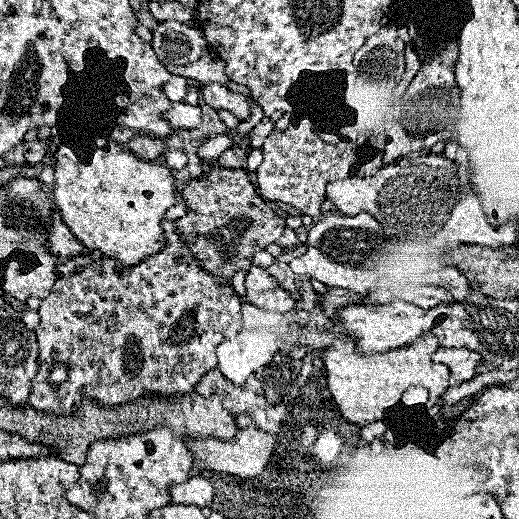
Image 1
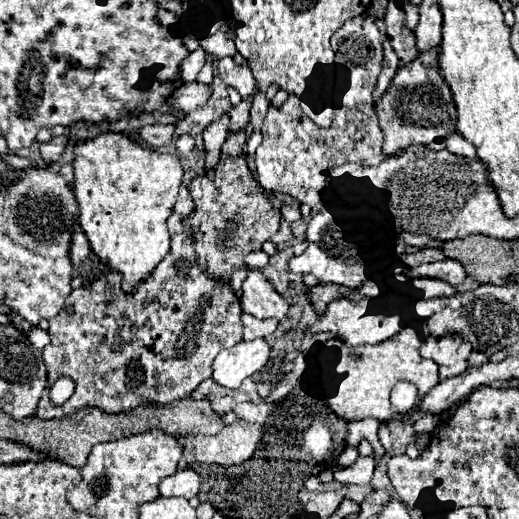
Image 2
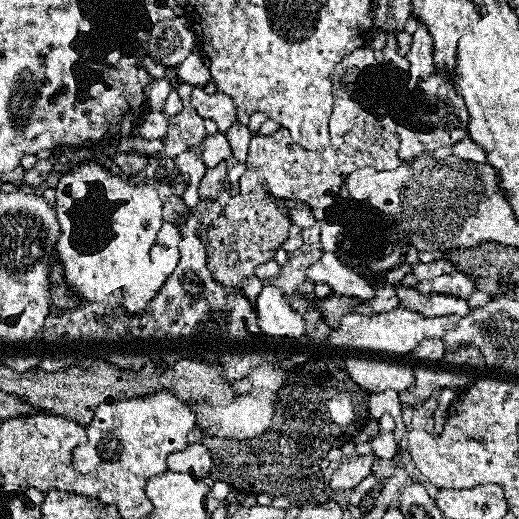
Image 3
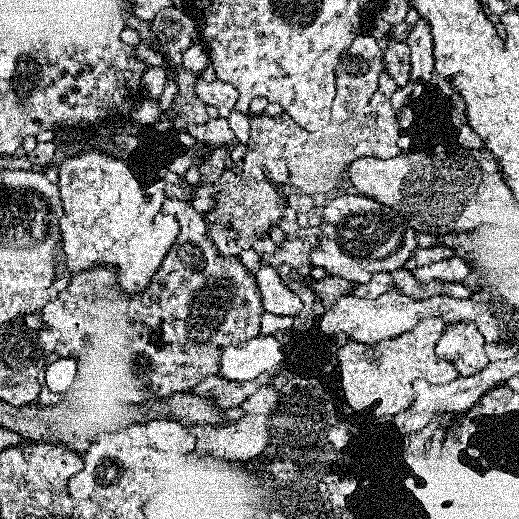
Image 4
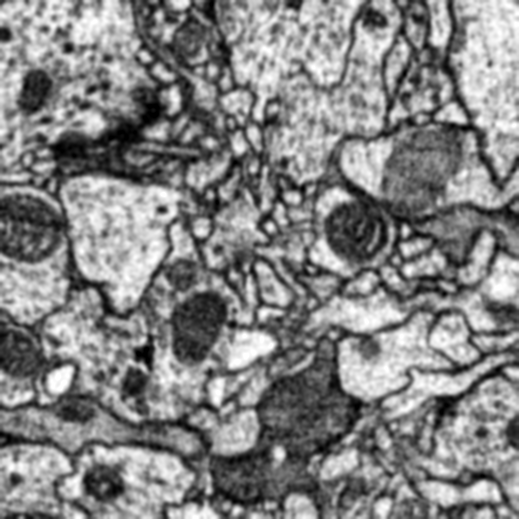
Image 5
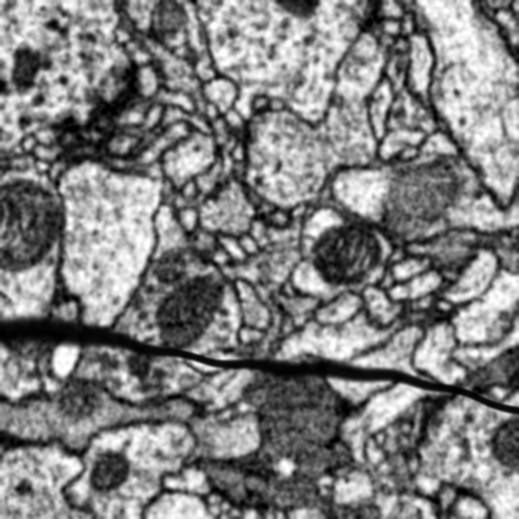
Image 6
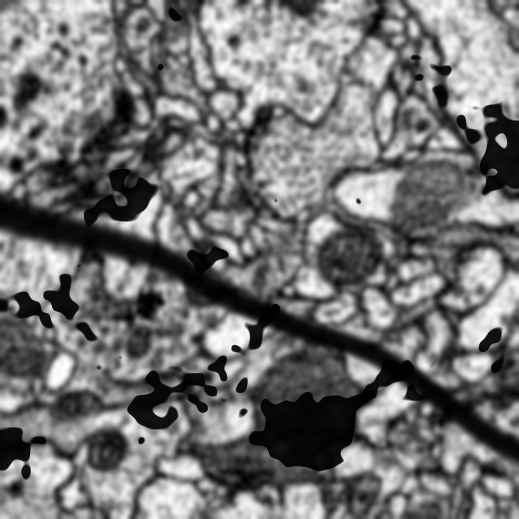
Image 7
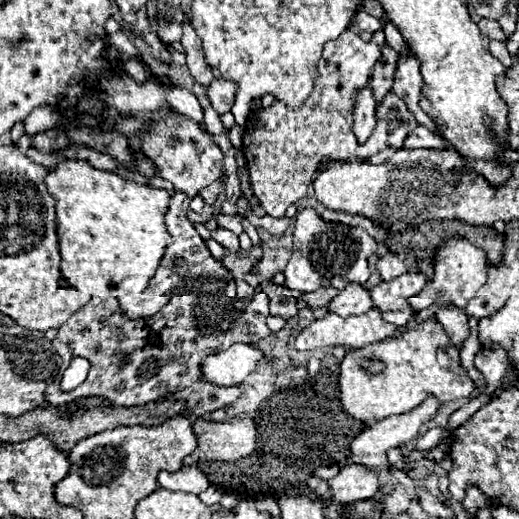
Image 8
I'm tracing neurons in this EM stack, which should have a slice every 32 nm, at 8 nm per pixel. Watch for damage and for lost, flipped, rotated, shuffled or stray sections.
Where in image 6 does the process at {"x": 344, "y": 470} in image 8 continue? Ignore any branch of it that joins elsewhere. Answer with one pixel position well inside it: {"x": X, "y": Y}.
{"x": 349, "y": 491}

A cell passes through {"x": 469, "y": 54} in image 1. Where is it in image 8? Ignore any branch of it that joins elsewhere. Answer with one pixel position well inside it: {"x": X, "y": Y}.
{"x": 428, "y": 9}

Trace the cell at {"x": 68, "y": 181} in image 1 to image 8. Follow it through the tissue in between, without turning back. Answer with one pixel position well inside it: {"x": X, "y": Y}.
{"x": 113, "y": 232}

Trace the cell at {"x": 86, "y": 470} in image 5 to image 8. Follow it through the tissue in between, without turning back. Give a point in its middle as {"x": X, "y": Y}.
{"x": 113, "y": 468}

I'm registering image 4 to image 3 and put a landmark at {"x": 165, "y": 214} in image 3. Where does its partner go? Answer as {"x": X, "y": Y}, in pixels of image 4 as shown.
{"x": 167, "y": 188}

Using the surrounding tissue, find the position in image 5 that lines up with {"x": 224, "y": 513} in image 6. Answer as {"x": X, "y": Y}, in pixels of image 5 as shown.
{"x": 227, "y": 511}

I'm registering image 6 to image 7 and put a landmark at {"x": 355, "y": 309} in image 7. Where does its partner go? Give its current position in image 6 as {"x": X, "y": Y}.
{"x": 353, "y": 310}

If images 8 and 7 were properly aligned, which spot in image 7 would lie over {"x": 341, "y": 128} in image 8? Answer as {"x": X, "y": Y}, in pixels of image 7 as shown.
{"x": 362, "y": 136}

